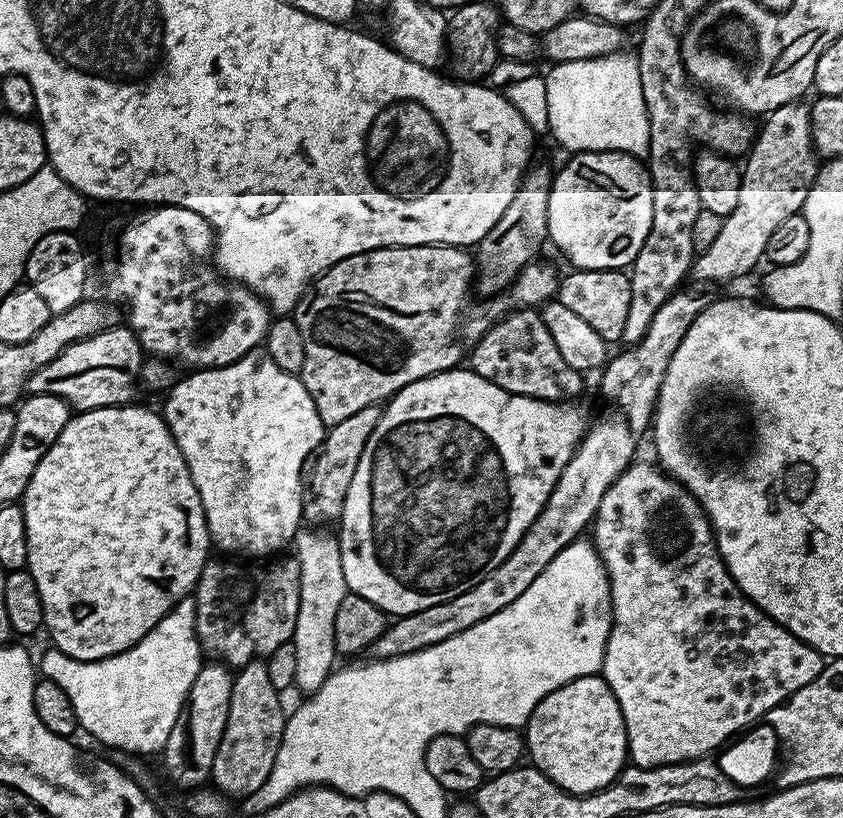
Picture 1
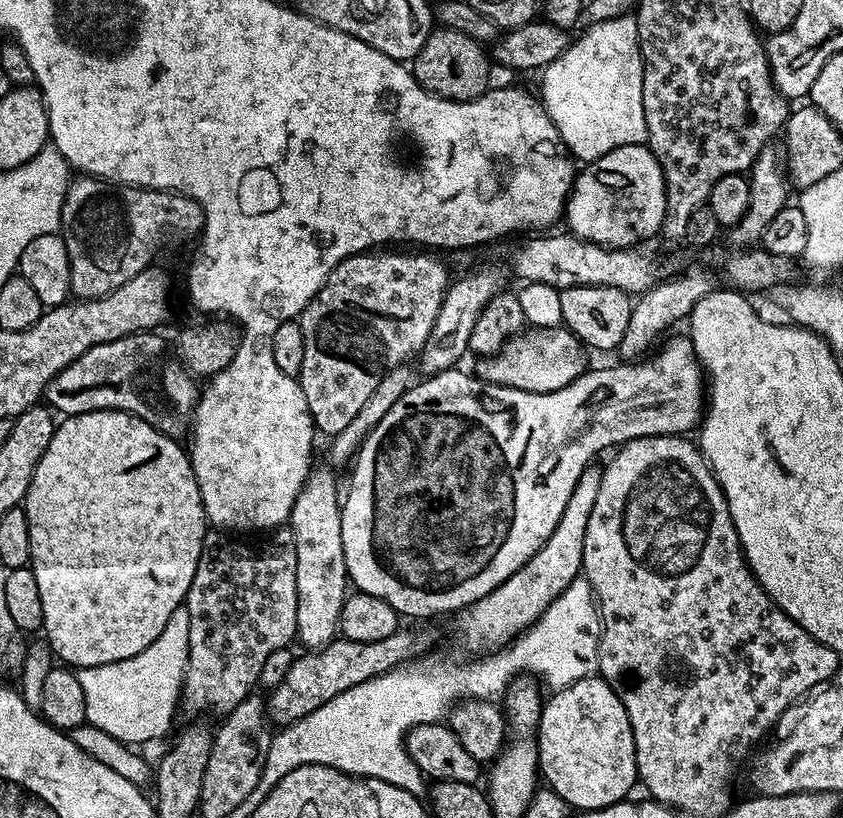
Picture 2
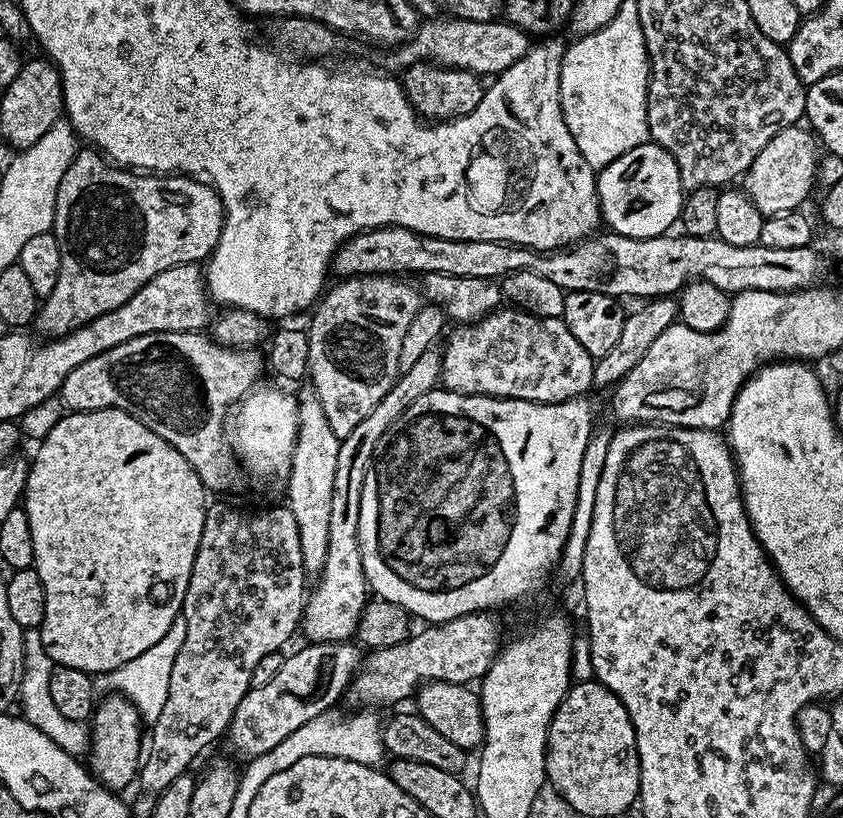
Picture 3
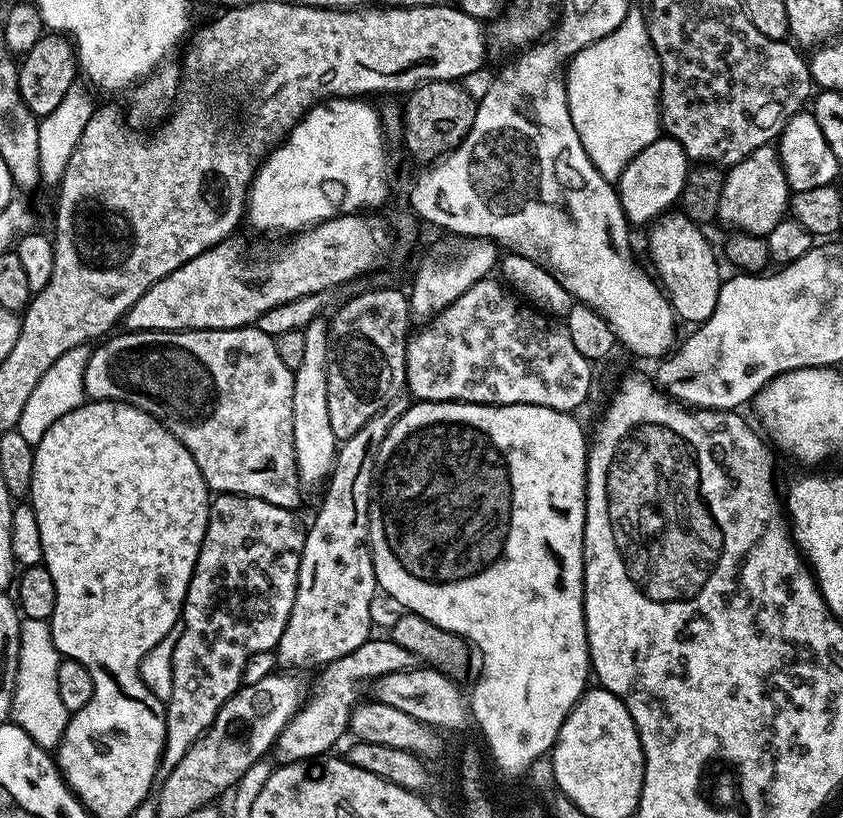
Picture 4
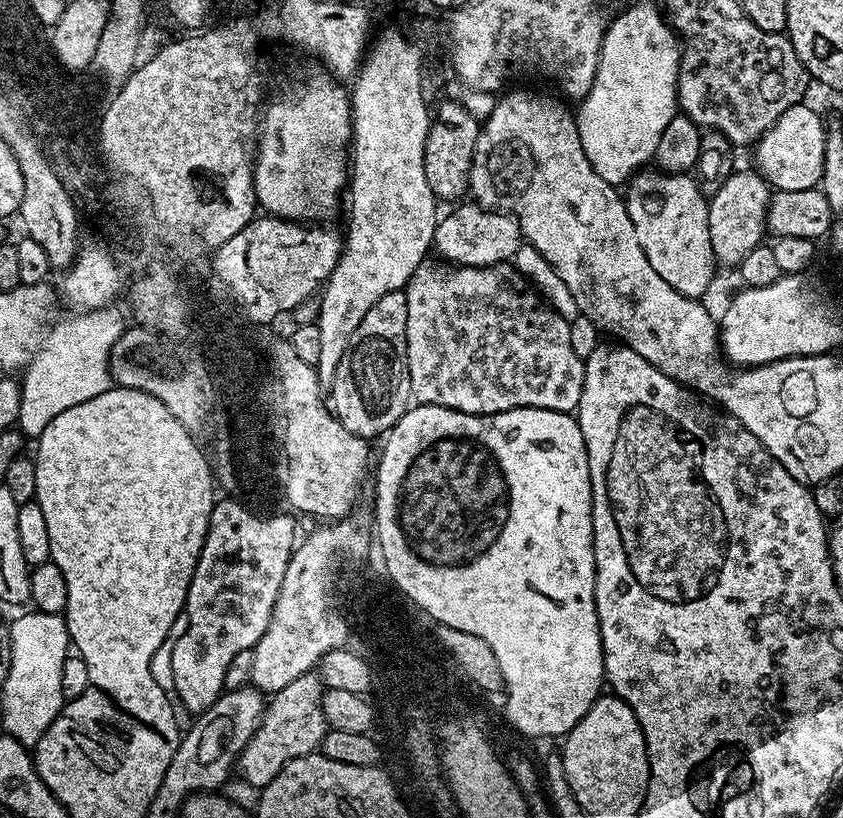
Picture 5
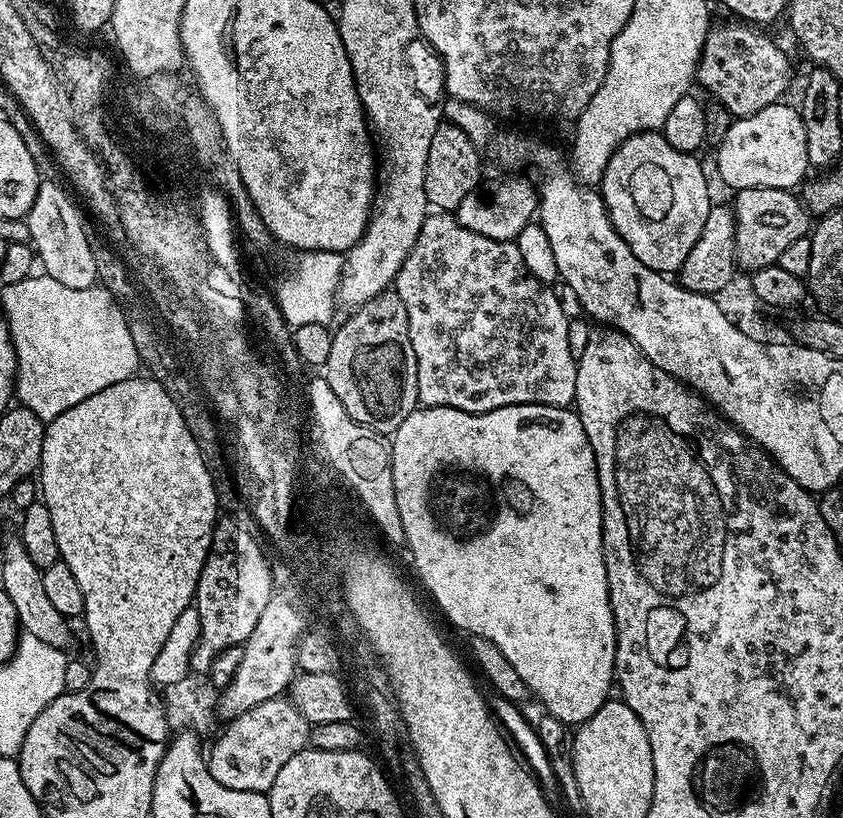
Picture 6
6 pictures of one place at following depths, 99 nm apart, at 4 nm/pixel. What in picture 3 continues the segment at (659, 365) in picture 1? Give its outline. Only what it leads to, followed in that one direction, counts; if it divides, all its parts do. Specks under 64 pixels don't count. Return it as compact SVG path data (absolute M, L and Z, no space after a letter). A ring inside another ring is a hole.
M335 640L332 644L308 642L305 645L301 652L285 655L282 668L270 682L249 688L242 702L238 702L226 741L241 756L241 761L247 762L258 754L266 754L266 750L274 750L274 746L294 734L298 726L306 726L306 722L323 712L333 711L362 667L362 652L355 643Z

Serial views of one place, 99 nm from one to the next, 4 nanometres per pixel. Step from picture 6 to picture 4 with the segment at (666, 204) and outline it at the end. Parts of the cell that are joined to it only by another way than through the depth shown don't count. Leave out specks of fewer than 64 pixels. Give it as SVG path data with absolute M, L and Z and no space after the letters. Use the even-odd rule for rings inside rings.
M679 210L669 211L651 225L648 252L656 267L659 283L672 301L672 311L688 326L699 326L714 314L720 297L720 264L710 241L704 237L705 229L694 223Z

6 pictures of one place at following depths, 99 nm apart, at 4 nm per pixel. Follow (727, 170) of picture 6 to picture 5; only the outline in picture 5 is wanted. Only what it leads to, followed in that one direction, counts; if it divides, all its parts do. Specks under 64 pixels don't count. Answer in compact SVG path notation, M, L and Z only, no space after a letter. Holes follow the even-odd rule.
M801 102L786 110L754 146L757 171L777 191L806 190L820 183L822 162L825 161L826 124L814 109L806 105Z

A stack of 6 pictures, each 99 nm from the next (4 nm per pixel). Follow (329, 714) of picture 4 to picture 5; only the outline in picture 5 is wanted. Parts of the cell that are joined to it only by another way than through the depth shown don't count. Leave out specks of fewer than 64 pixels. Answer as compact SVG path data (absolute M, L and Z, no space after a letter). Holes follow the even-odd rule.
M310 671L305 676L294 678L290 686L278 690L267 701L264 710L264 719L260 721L258 730L250 738L250 742L240 752L238 761L238 776L248 784L253 784L256 790L262 790L278 775L284 767L294 758L311 756L319 749L320 743L324 741L324 735L330 731L328 721L324 719L324 706L322 703L322 685L319 675Z

